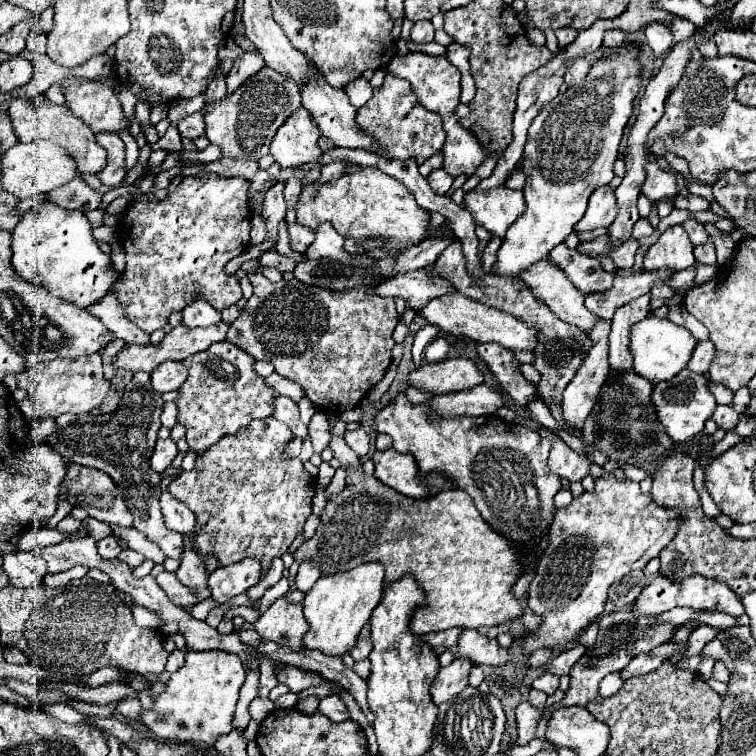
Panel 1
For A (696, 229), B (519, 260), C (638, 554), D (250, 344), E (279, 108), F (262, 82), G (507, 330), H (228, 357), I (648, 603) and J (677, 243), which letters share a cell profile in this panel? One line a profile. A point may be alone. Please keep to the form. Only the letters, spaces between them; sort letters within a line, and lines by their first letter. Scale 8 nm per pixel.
A
B
C
D
E F
G
H
I
J

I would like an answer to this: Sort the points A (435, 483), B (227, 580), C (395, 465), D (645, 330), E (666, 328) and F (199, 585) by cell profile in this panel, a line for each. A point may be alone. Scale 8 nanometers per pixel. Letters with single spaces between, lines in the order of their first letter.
A C
B
D E
F

